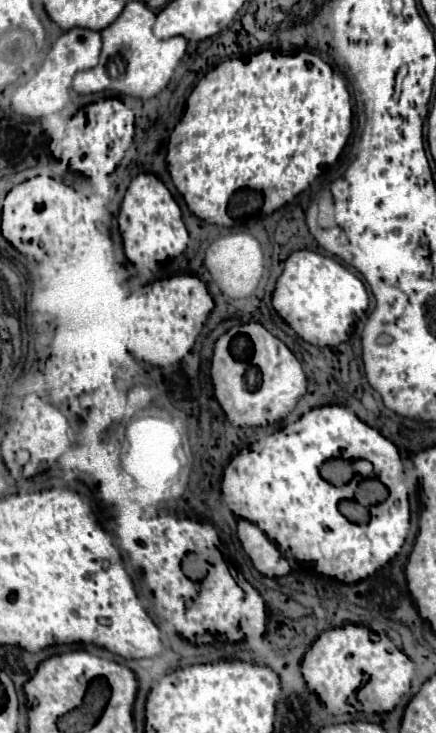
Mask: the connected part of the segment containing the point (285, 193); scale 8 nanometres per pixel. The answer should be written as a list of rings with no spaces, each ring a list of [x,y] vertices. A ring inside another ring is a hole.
[[[262,50],[246,61],[244,59],[224,61],[200,79],[200,83],[194,87],[194,91],[188,97],[188,107],[186,107],[182,121],[174,127],[174,131],[170,135],[168,157],[166,157],[168,171],[172,177],[172,183],[184,197],[188,209],[198,219],[204,219],[208,223],[222,225],[222,227],[232,227],[232,223],[228,223],[228,217],[232,219],[232,215],[228,215],[228,213],[232,213],[232,199],[236,199],[236,191],[256,191],[256,195],[260,195],[260,217],[278,211],[282,205],[292,201],[300,191],[304,191],[322,173],[324,167],[332,165],[338,159],[338,155],[342,153],[342,149],[348,141],[350,129],[352,129],[350,121],[352,121],[352,105],[350,105],[348,89],[346,89],[344,81],[330,69],[330,65],[326,65],[318,55],[314,55],[310,51]]]

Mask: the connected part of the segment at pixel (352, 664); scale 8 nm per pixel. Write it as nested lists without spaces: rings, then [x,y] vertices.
[[[346,623],[320,633],[304,655],[302,673],[318,699],[334,711],[354,713],[360,709],[364,713],[386,713],[392,711],[400,697],[410,689],[414,663],[390,637],[376,637],[364,625]]]

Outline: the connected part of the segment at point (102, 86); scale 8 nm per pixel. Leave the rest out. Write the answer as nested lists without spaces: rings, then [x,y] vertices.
[[[128,3],[124,7],[120,19],[112,23],[112,27],[106,27],[102,35],[102,55],[100,63],[88,71],[80,71],[74,75],[74,91],[80,95],[90,95],[98,91],[120,91],[130,97],[138,99],[152,99],[158,95],[170,81],[174,69],[178,67],[180,59],[186,53],[186,39],[184,37],[172,37],[166,41],[160,41],[152,33],[152,25],[156,21],[156,15],[150,7],[144,7],[144,3]]]

